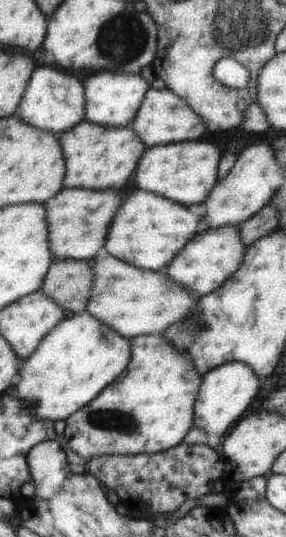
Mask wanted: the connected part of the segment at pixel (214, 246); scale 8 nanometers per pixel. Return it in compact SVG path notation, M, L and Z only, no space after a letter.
M224 225L218 229L202 229L176 254L164 272L172 281L188 287L192 293L205 296L219 289L240 268L248 246L244 245L239 225Z

